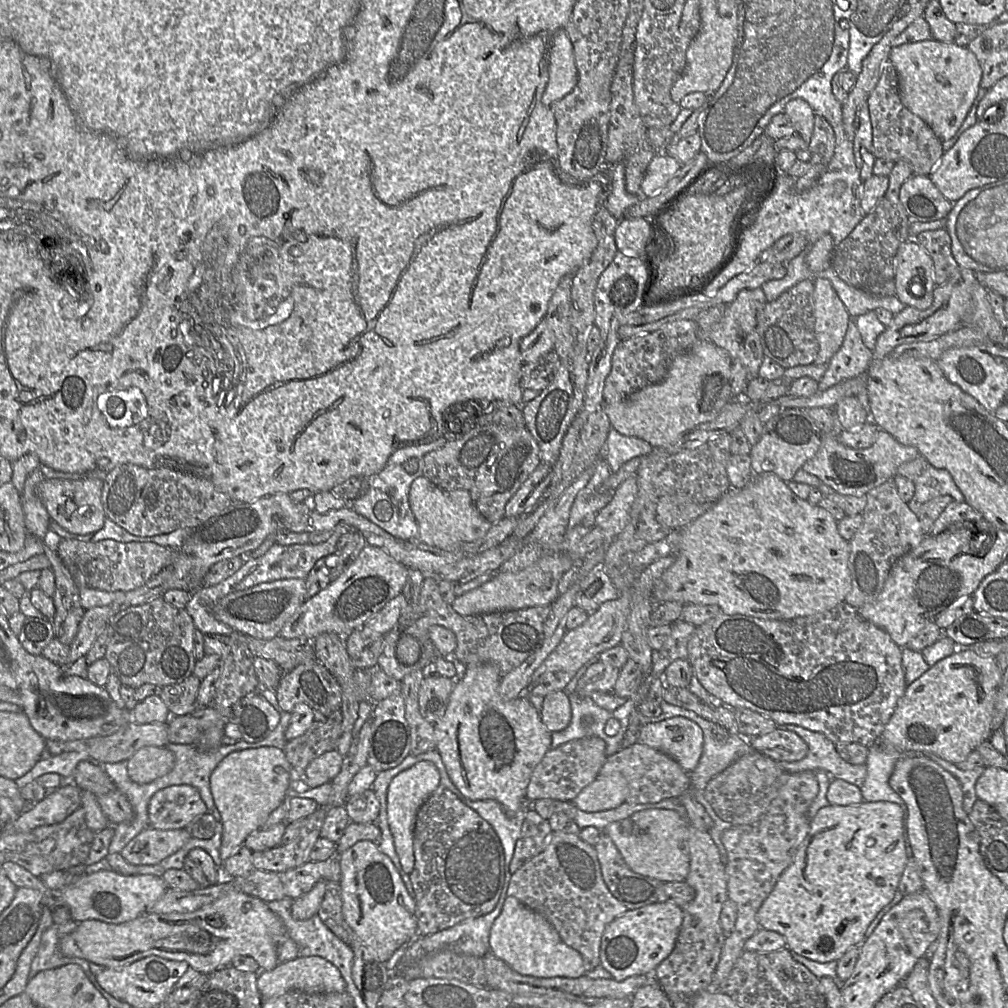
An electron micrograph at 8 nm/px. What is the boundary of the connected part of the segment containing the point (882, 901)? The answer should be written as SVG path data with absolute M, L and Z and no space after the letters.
M861 802L849 806L825 806L820 809L811 819L809 832L796 850L790 864L779 876L771 893L764 900L757 912L757 921L760 928L775 931L786 939L786 947L794 953L805 956L816 962L838 961L848 949L865 941L865 932L876 917L876 915L889 904L898 890L898 885L907 864L911 857L911 848L905 840L905 810L901 806L890 802Z

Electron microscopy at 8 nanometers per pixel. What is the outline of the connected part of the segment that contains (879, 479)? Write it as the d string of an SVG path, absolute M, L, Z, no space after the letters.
M879 430L875 442L867 448L855 449L840 442L838 434L823 435L816 455L804 464L804 471L819 478L822 484L841 495L863 496L871 489L897 475L898 468L919 456L913 446L903 445L884 430Z

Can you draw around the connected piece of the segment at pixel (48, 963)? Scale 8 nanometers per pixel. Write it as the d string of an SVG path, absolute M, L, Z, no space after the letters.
M71 919L63 924L53 923L44 931L37 952L31 962L28 979L44 970L58 968L67 964L76 964L83 969L90 981L98 988L95 975L89 970L88 961L81 958L66 957L60 951L59 943L62 937L72 932L76 926L77 922Z

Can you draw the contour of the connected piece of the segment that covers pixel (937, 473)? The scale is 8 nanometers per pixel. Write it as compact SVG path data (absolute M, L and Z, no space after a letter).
M928 462L920 475L913 481L915 492L908 502L908 506L917 515L924 503L937 496L949 495L954 501L964 501L964 496L955 484L951 474L945 469L935 468Z

